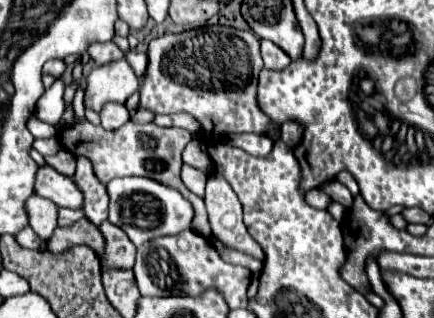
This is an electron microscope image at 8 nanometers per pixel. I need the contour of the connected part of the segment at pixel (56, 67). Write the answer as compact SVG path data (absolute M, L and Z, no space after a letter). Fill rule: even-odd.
M49 60L45 66L43 66L43 74L51 74L53 78L59 78L65 70L65 64L63 60Z

